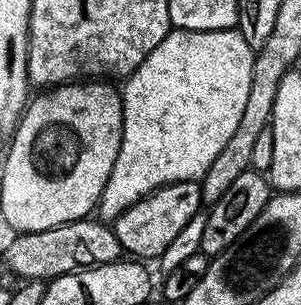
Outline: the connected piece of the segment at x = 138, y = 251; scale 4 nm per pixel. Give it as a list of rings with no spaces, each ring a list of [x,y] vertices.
[[[199,181],[175,182],[169,186],[159,186],[153,194],[147,194],[142,200],[138,200],[115,218],[114,229],[118,236],[118,244],[122,244],[125,255],[131,256],[133,259],[159,259],[160,254],[166,252],[166,247],[176,239],[178,232],[182,232],[182,228],[186,228],[186,224],[190,224],[190,220],[194,220],[194,216],[201,213],[204,205],[205,200]]]

